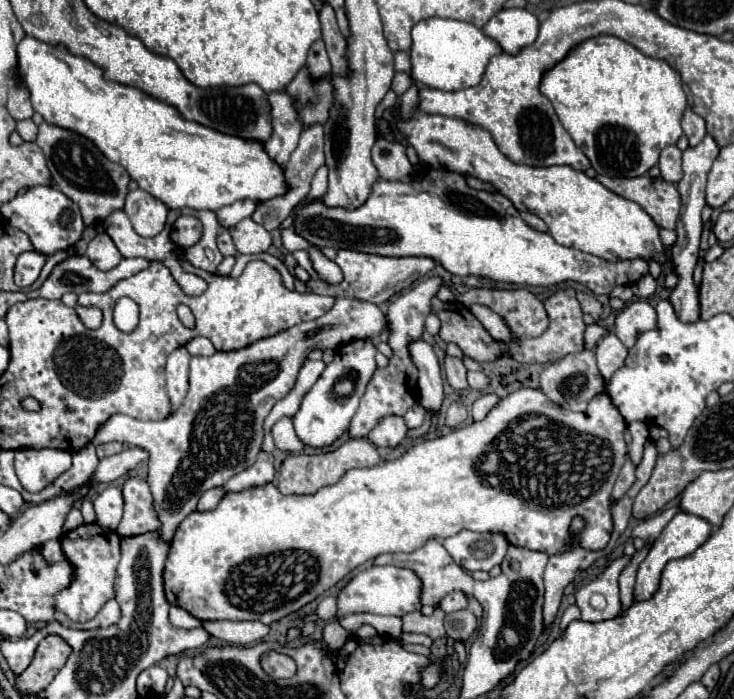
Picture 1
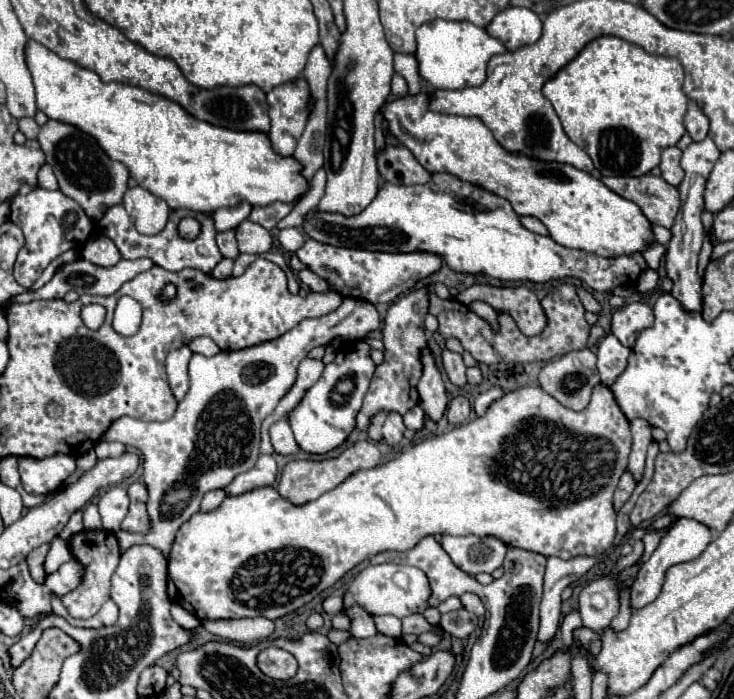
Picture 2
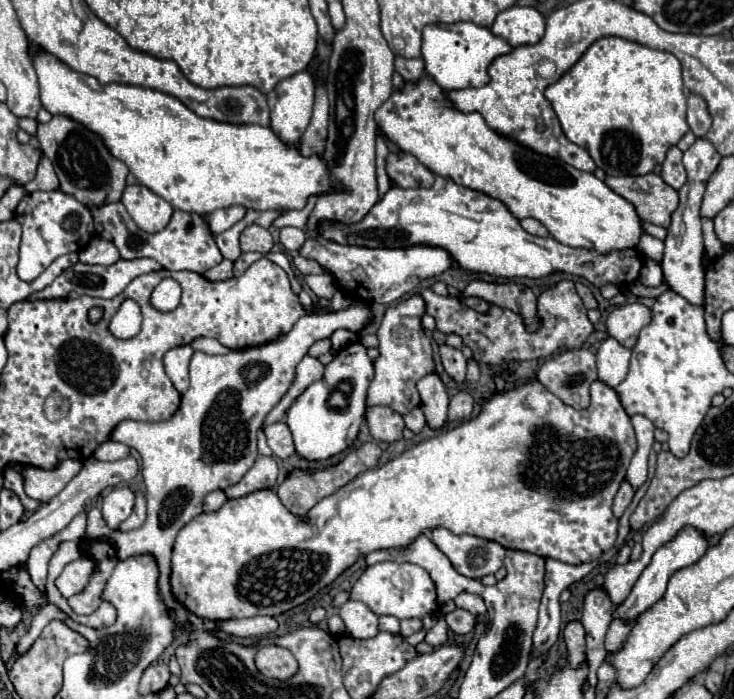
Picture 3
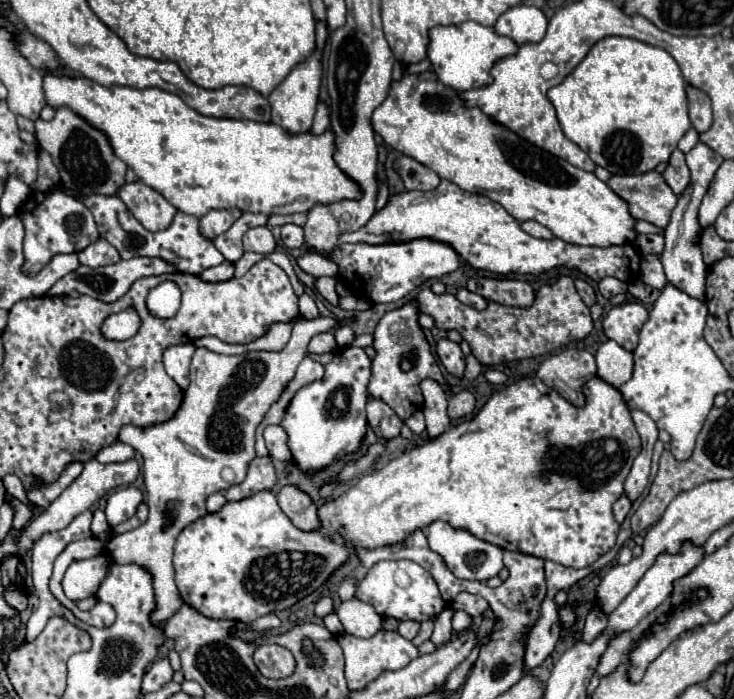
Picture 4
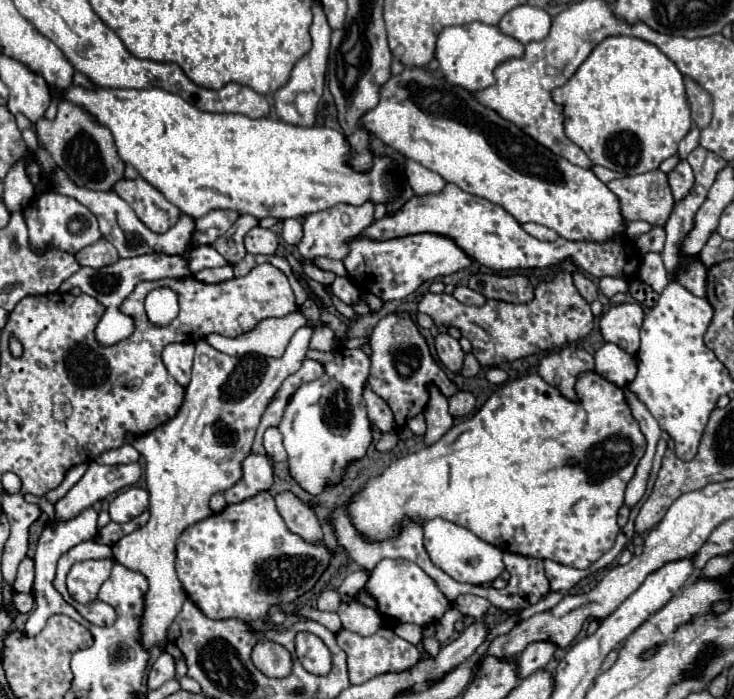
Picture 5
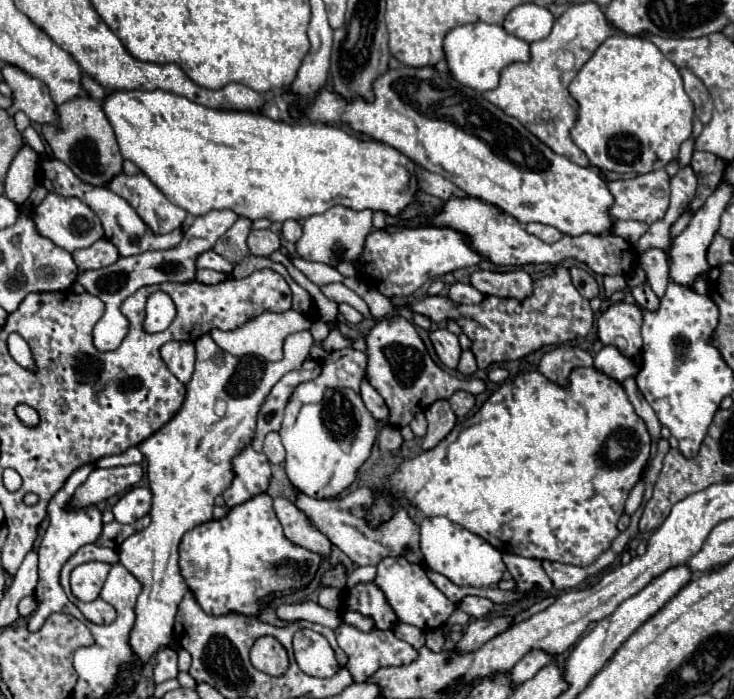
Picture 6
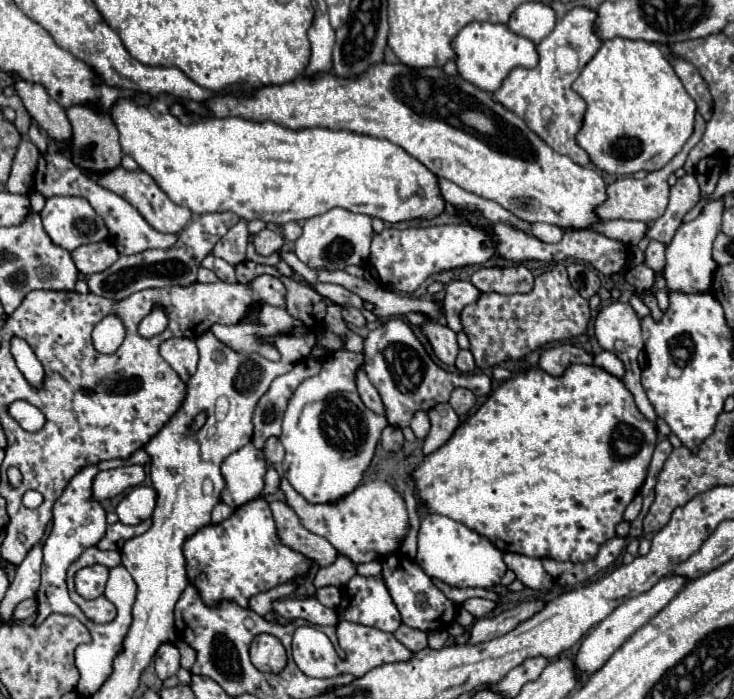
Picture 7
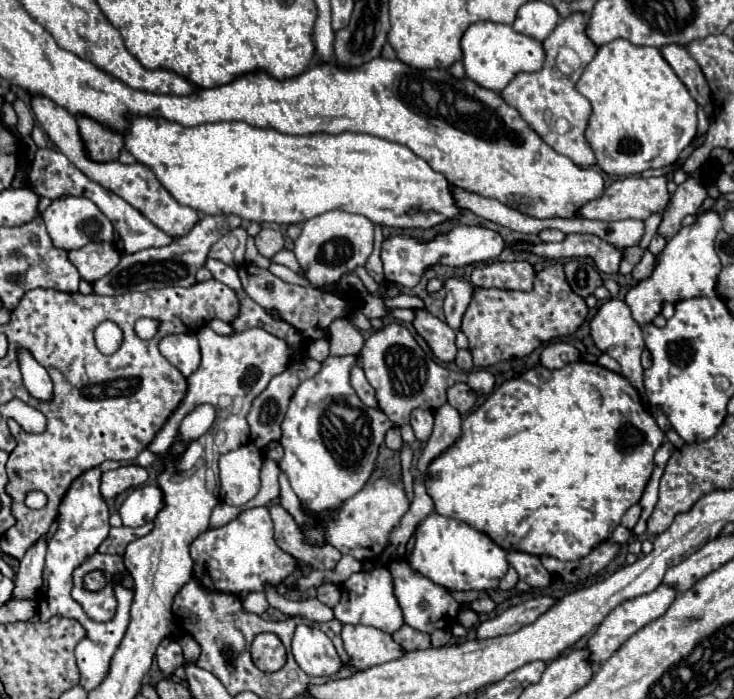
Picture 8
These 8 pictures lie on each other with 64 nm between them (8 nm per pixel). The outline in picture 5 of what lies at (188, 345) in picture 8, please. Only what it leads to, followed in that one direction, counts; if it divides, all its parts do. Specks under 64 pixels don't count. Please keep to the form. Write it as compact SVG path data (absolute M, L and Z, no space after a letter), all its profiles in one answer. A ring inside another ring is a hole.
M168 344L162 352L162 360L166 370L178 380L178 384L186 386L192 374L192 360L194 360L194 344Z

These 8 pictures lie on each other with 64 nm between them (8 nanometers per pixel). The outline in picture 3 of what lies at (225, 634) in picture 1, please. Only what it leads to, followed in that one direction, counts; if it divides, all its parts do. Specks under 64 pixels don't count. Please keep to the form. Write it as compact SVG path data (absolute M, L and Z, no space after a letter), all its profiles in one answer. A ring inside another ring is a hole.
M254 616L254 618L242 618L242 620L224 620L218 624L218 630L226 634L234 634L240 638L252 638L252 636L264 636L268 632L274 632L278 628L276 618L272 616Z

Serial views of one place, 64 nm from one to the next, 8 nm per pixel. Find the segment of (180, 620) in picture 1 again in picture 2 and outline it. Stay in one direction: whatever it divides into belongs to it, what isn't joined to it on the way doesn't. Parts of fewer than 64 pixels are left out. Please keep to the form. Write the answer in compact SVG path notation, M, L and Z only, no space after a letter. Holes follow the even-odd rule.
M172 604L172 618L176 620L176 624L180 624L180 626L186 628L186 630L192 630L192 628L200 626L198 618L192 616L188 610L184 610L184 608L178 606L178 604Z

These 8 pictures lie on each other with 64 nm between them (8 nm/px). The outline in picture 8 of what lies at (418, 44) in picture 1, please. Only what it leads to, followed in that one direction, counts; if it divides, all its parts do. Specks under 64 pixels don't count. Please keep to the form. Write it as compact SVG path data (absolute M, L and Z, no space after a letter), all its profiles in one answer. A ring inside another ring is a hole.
M476 22L472 24L464 36L462 36L462 52L464 52L464 68L466 76L474 80L476 84L502 92L508 82L520 74L520 72L538 72L544 64L544 46L520 32L516 32L508 24L496 24L496 22Z

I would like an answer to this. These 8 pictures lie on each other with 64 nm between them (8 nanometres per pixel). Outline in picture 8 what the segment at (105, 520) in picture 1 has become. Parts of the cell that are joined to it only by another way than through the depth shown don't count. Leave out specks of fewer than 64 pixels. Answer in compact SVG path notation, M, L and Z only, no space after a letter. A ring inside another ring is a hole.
M140 486L124 500L120 516L124 526L144 526L146 522L152 522L162 508L164 492L158 486Z

